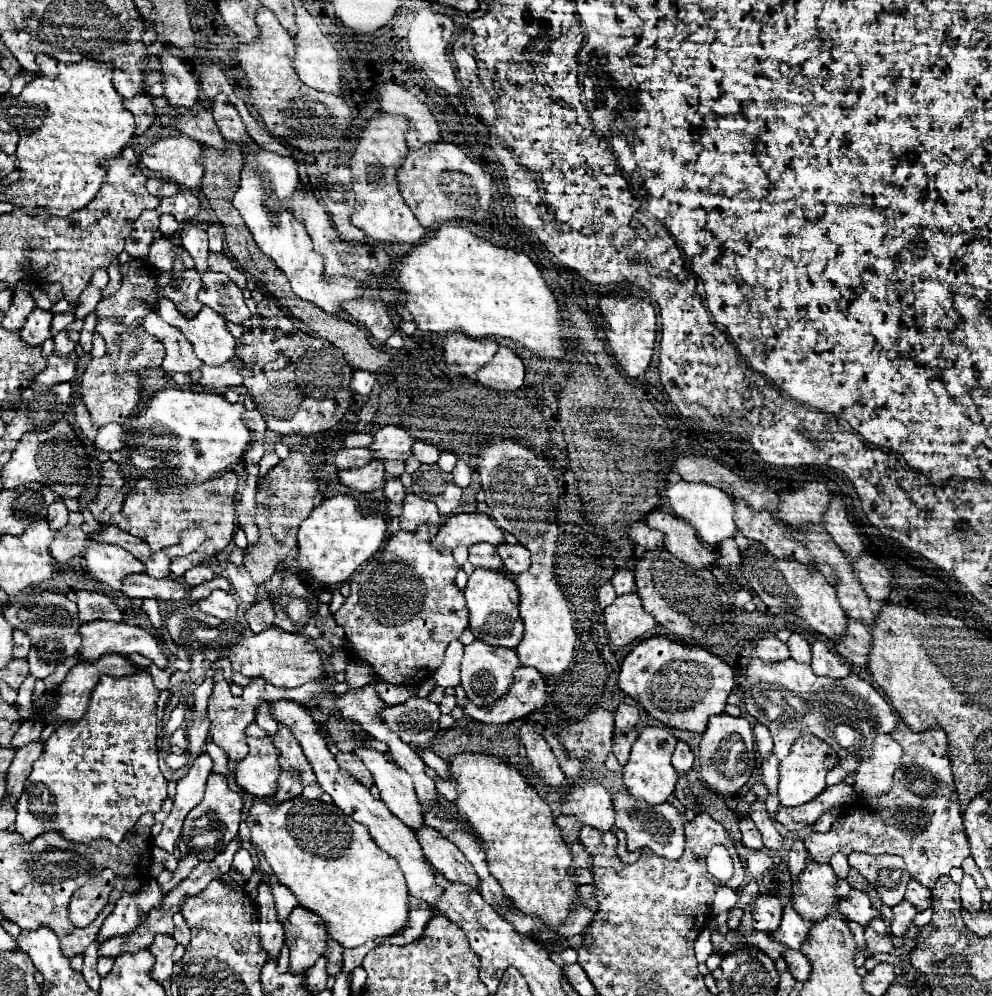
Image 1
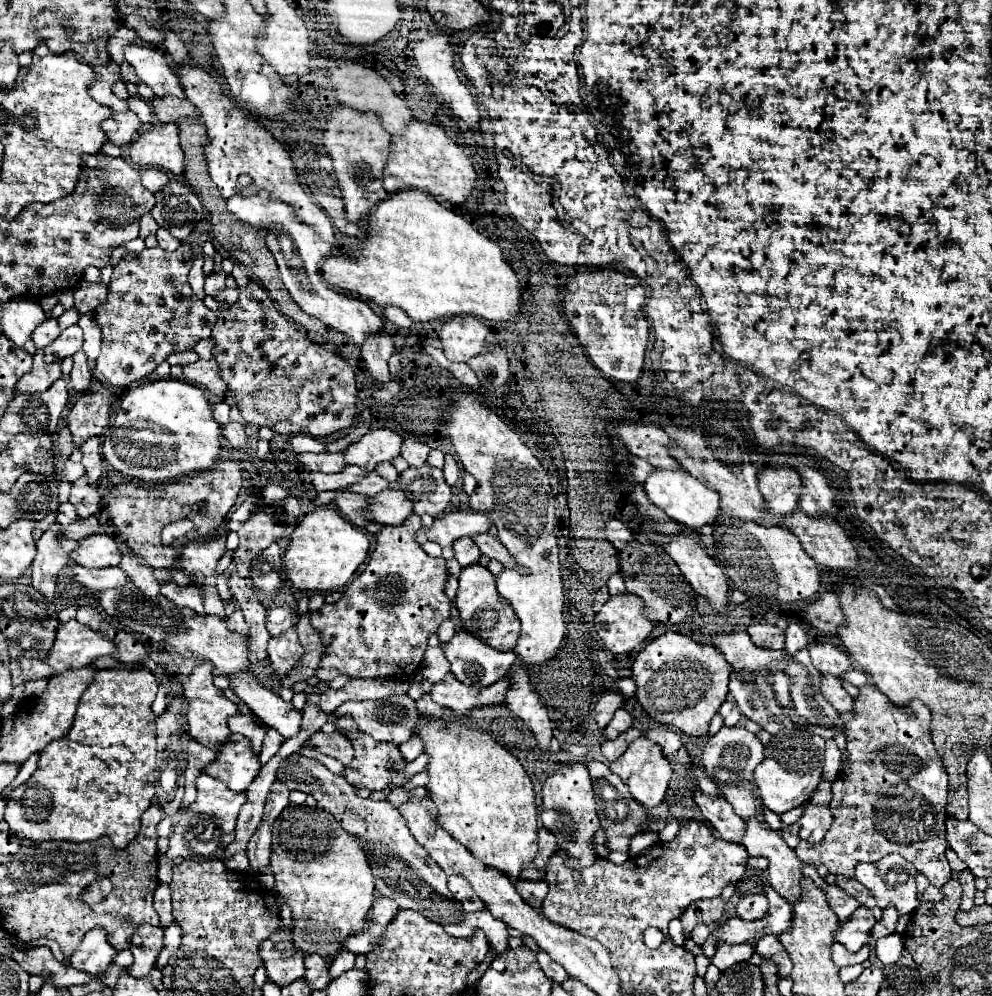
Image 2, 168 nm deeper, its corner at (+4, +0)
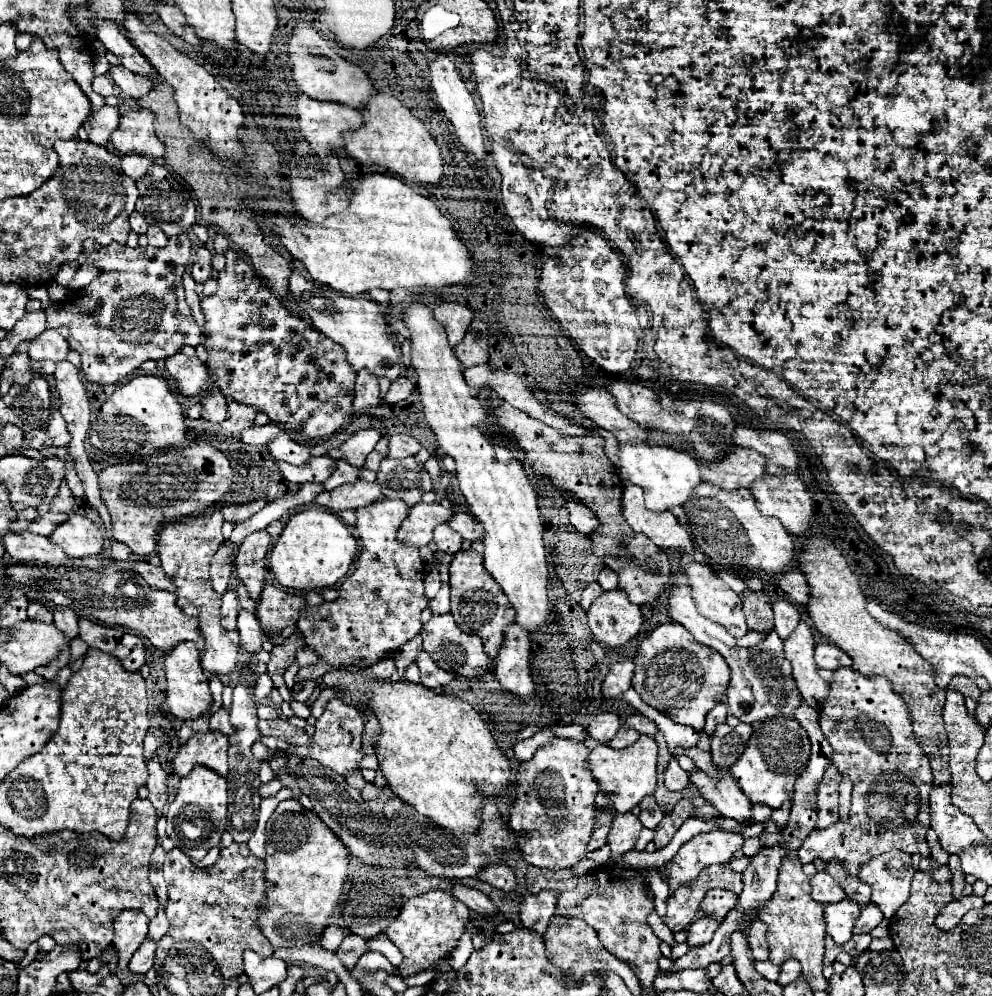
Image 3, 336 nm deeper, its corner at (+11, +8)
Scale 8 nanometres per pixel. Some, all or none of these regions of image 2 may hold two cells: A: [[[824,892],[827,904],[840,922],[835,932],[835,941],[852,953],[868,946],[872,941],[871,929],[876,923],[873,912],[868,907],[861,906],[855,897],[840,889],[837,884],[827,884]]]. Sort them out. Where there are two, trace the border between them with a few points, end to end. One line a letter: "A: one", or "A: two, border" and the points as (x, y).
A: two, border (862, 906), (857, 908), (845, 921), (840, 922)

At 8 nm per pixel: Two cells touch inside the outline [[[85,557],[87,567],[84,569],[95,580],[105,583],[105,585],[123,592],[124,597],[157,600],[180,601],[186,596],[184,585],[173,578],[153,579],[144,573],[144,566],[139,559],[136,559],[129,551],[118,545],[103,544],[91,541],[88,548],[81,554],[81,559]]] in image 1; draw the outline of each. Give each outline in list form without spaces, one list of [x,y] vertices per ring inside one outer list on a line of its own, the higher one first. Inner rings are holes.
[[[91,541],[88,548],[81,554],[85,557],[87,567],[84,569],[95,580],[120,590],[122,580],[134,573],[144,573],[144,566],[129,551],[118,545],[103,544]]]
[[[134,573],[122,580],[124,597],[180,601],[186,596],[184,585],[173,578],[153,579],[147,573]]]

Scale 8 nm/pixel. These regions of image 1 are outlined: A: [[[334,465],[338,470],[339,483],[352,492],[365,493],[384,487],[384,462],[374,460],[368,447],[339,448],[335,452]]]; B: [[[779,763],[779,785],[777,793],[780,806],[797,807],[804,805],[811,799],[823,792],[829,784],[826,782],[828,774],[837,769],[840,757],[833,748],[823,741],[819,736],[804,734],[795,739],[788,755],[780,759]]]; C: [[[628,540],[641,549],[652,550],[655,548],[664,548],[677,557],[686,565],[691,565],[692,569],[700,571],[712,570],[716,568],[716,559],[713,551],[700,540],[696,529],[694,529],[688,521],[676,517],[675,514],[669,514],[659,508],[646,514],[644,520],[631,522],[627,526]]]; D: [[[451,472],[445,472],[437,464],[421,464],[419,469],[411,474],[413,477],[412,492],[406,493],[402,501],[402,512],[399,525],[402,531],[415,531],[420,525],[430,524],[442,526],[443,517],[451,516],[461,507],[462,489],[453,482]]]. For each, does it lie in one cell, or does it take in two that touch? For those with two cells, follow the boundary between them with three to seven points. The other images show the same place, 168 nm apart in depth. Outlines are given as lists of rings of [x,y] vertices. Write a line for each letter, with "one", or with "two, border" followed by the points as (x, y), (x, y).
A: two, border (373, 460), (362, 466), (338, 470)
B: one
C: two, border (645, 519), (644, 522), (648, 526), (658, 530), (663, 535), (664, 547)
D: two, border (412, 492), (428, 499), (442, 517)

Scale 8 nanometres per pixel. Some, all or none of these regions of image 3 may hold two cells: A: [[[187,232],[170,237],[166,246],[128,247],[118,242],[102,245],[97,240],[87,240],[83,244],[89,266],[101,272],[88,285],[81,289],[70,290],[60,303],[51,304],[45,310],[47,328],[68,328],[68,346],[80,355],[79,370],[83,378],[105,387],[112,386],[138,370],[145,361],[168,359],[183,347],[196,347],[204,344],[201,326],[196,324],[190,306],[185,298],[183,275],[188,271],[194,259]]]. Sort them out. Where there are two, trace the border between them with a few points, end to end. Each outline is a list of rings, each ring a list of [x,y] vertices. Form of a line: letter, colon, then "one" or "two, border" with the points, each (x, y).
A: one

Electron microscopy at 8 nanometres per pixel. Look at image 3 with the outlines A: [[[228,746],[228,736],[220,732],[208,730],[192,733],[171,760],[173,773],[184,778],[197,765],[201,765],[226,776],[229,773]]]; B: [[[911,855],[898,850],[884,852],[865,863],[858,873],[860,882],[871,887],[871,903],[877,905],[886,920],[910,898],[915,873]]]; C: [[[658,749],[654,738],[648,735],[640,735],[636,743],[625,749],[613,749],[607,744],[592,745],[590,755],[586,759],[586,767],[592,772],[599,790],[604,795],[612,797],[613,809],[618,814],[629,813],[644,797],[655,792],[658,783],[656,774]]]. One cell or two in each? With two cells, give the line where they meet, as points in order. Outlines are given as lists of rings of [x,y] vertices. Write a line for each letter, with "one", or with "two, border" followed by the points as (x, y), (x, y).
A: one
B: one
C: one

